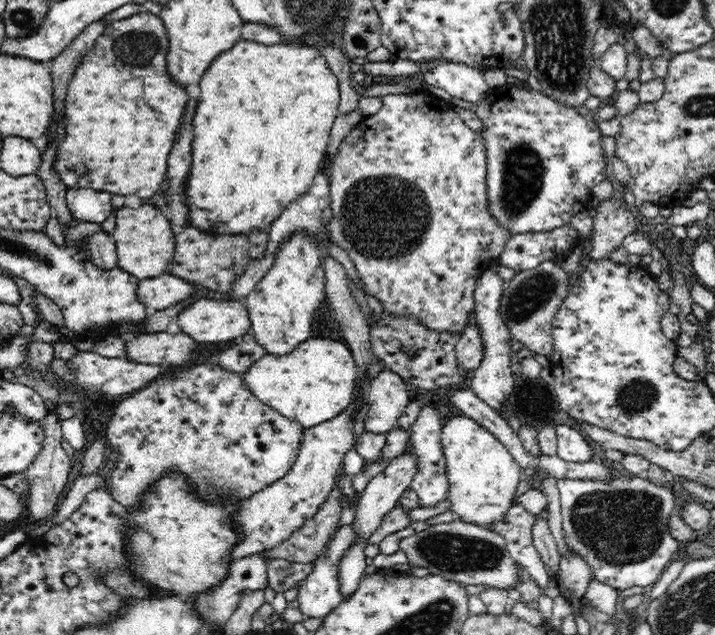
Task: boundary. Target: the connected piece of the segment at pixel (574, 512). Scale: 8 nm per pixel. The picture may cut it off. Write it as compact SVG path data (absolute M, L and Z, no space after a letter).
M613 467L612 471L615 479L609 483L590 479L554 480L559 488L565 540L571 552L579 554L586 561L596 581L619 591L631 586L642 586L648 590L671 564L674 554L682 550L683 544L670 535L669 521L676 513L676 497L671 489L652 483L645 474L630 475L619 467Z

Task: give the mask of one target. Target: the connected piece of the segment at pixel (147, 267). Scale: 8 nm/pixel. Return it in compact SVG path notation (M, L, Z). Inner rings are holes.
M142 202L138 208L122 206L116 208L114 213L116 224L111 235L117 246L118 266L139 280L164 275L175 253L175 234L169 220L149 202Z

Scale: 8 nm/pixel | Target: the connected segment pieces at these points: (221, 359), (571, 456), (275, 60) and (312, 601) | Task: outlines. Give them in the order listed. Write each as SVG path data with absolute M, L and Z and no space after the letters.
M250 331L244 336L233 340L229 347L216 356L216 360L222 368L242 374L264 353L266 353L266 349L256 341L254 333Z
M556 425L557 455L570 462L586 462L592 458L588 438L569 425Z
M240 40L233 48L220 54L208 66L208 70L200 78L200 96L197 98L192 126L194 126L194 146L192 146L192 168L185 184L185 201L188 208L188 226L193 226L202 232L215 232L215 234L244 234L248 235L252 230L267 230L290 202L304 194L312 184L314 177L320 171L320 164L327 155L328 136L336 116L339 115L339 80L329 69L328 62L324 59L320 50L308 46L303 42L284 41L282 43L266 46L250 41Z
M352 524L342 526L336 530L332 540L325 547L324 552L315 560L315 570L299 584L297 594L298 610L302 612L305 619L320 618L330 614L342 601L339 591L338 564L345 553L345 550L356 540L356 533L352 529Z

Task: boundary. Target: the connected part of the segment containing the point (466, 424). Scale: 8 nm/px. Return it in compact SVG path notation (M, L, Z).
M466 413L450 417L443 425L441 445L450 485L446 496L452 504L450 510L463 522L492 531L492 525L502 522L506 512L516 504L514 491L523 469L502 442Z

